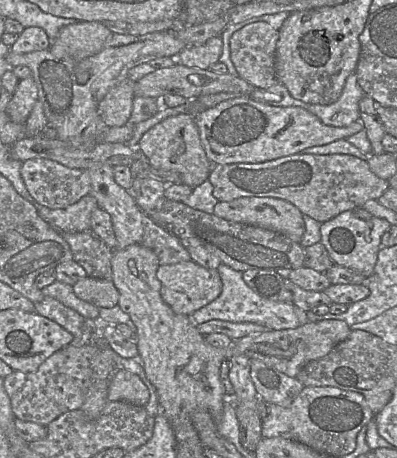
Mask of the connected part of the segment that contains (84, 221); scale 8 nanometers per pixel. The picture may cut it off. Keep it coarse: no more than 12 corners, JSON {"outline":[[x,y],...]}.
{"outline":[[88,194],[64,209],[37,206],[64,233],[90,230],[99,208]]}

